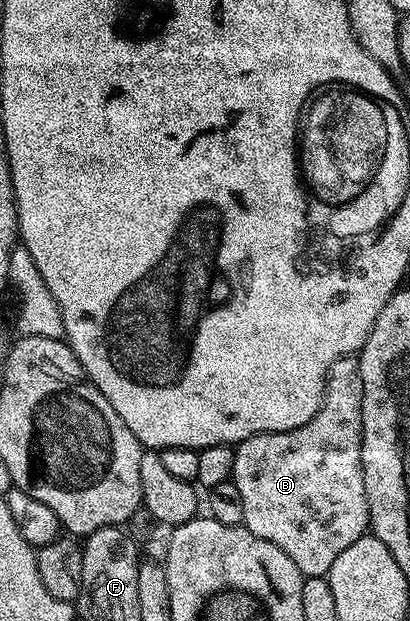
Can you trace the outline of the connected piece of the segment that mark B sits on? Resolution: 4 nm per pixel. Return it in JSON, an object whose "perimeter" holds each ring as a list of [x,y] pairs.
{"perimeter":[[[355,356],[339,357],[330,363],[328,376],[324,379],[324,398],[320,404],[319,411],[306,423],[297,429],[291,429],[285,433],[259,433],[250,439],[241,441],[235,446],[236,458],[234,459],[234,471],[232,481],[242,494],[242,515],[244,516],[244,528],[250,530],[258,539],[266,539],[266,543],[274,543],[290,559],[294,559],[294,567],[305,577],[327,577],[330,567],[334,567],[334,559],[354,543],[354,539],[365,536],[369,532],[368,504],[366,503],[366,483],[362,475],[362,375],[360,374],[360,362]]]}

